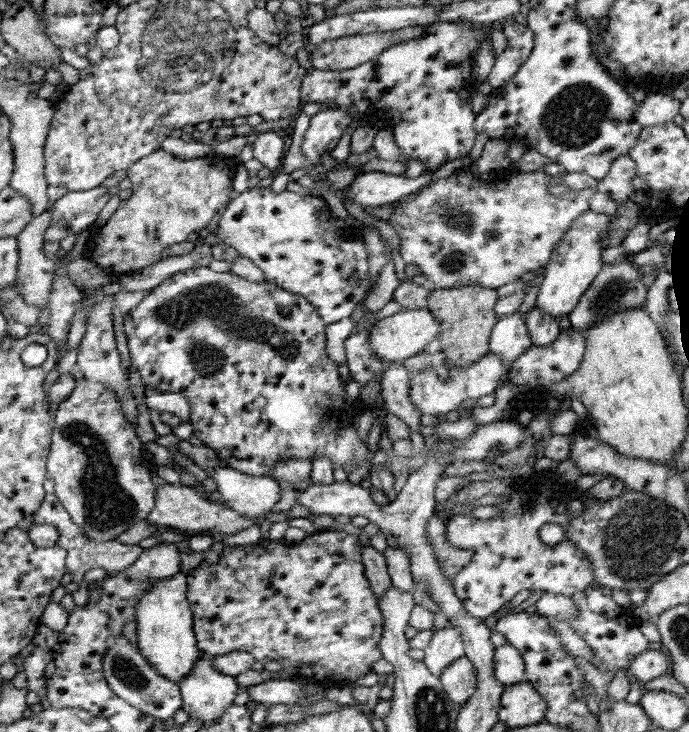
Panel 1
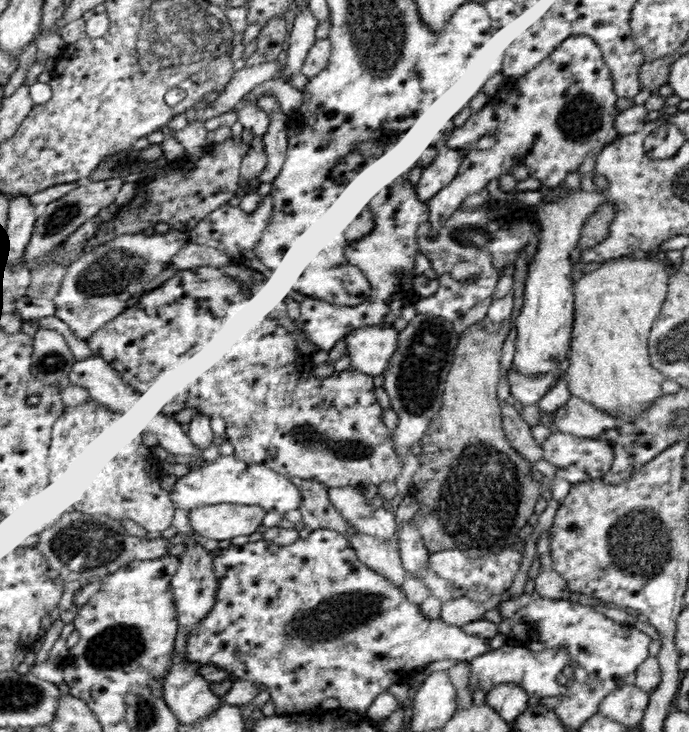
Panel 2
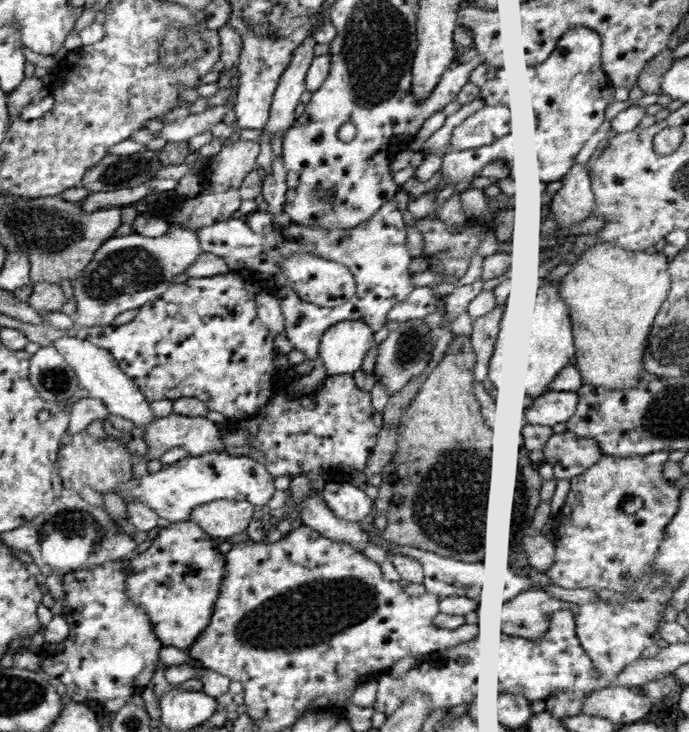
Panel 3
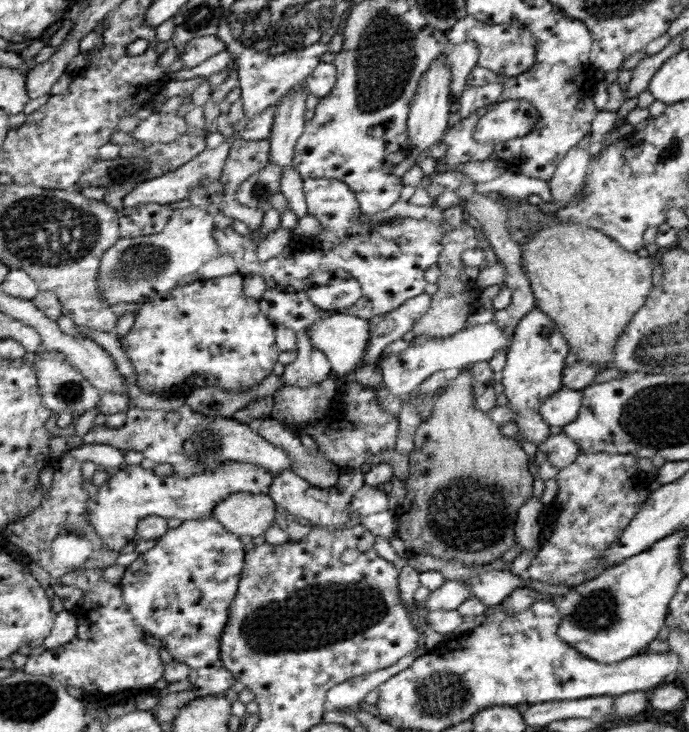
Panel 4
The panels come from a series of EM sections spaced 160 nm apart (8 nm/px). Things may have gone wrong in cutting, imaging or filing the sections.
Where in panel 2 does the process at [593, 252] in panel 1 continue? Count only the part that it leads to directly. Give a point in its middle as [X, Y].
[545, 325]

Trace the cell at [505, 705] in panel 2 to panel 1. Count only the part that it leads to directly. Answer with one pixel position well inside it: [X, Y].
[510, 668]

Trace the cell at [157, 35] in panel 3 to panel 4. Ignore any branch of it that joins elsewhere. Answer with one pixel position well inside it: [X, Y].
[60, 141]

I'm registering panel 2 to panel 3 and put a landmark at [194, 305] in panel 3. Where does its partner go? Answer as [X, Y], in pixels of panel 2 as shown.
[190, 298]

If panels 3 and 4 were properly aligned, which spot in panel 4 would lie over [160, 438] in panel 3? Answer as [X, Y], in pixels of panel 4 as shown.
[166, 438]

